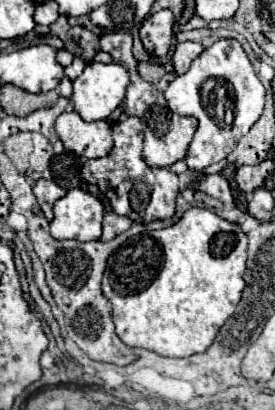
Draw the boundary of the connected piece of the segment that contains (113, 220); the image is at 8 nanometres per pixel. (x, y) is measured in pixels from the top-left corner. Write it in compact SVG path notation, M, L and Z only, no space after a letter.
M107 213L103 219L103 235L101 241L109 241L117 235L121 235L123 231L127 231L131 227L131 219L129 217L119 217L117 213Z

